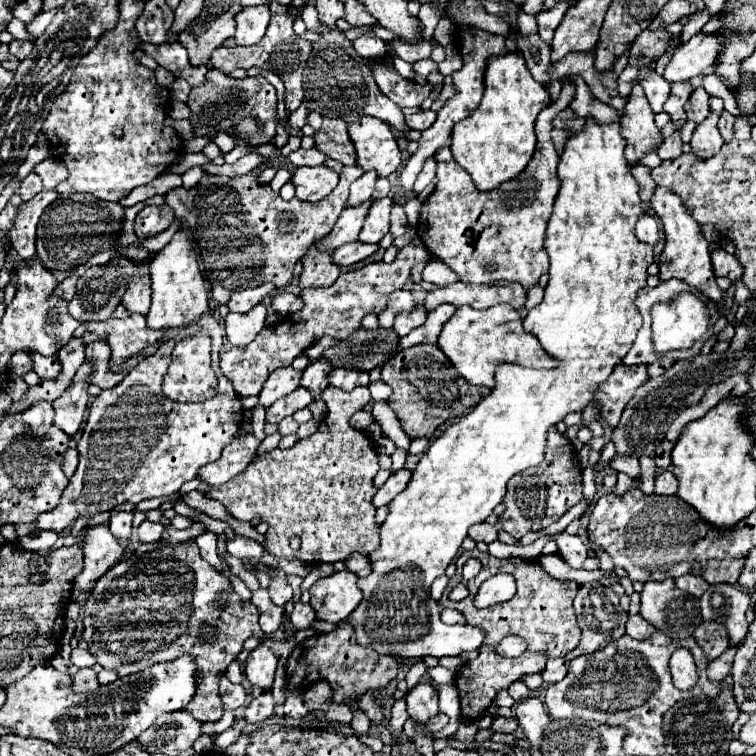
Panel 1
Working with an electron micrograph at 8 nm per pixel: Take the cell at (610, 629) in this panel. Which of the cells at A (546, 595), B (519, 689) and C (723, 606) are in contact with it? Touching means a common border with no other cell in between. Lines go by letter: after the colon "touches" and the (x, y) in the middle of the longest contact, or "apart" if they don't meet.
A: touches (576, 622)
B: apart
C: apart

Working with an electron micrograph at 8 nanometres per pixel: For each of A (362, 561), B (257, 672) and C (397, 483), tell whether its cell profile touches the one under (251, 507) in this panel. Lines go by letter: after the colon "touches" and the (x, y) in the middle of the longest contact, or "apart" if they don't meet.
A: touches (356, 552)
B: apart
C: touches (372, 500)

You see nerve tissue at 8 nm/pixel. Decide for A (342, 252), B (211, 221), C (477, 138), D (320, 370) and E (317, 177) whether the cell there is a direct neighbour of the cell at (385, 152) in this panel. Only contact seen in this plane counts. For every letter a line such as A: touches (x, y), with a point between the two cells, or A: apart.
A: apart
B: touches (360, 166)
C: apart
D: apart
E: apart

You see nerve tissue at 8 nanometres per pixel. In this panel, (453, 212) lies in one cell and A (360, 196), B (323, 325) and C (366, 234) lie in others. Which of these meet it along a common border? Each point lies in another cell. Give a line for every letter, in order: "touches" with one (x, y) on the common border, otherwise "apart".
A: apart
B: touches (428, 250)
C: apart

